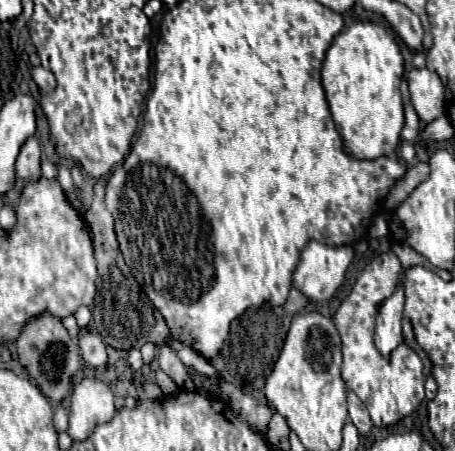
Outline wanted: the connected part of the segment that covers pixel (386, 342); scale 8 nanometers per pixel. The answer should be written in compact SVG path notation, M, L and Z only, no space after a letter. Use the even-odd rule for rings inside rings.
M398 284L394 294L384 300L380 314L376 318L374 342L384 358L388 358L388 354L402 342L402 328L400 328L402 310L404 310L404 284Z

